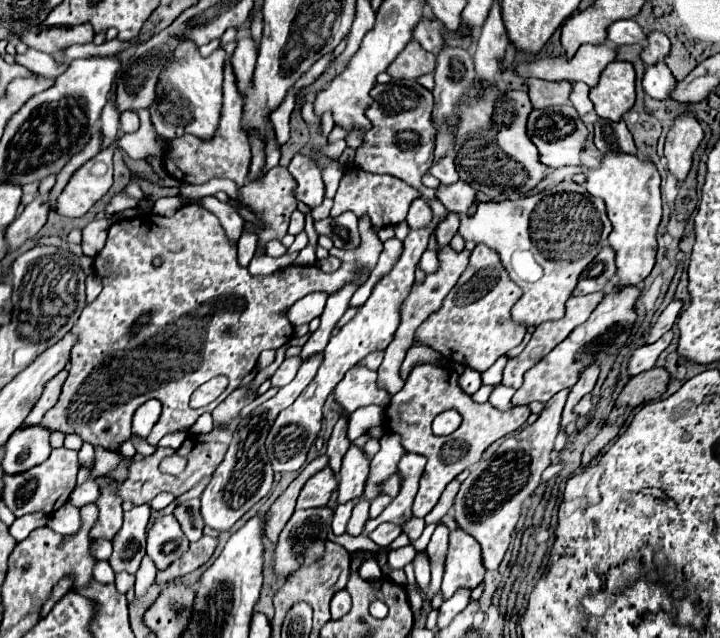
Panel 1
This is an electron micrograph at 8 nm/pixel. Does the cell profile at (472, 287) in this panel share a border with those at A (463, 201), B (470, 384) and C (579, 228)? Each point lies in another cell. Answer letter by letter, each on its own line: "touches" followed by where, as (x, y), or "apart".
A: apart
B: touches (472, 368)
C: touches (510, 278)

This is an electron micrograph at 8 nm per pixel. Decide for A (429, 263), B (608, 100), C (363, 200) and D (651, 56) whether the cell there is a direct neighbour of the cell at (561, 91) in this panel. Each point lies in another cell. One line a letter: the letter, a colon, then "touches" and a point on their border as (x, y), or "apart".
A: apart
B: apart
C: apart
D: apart

